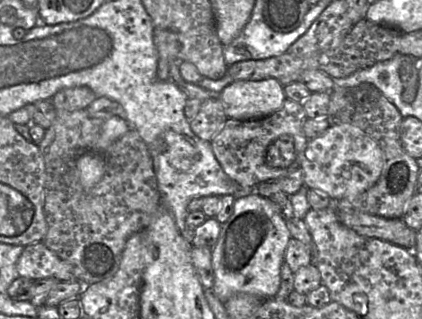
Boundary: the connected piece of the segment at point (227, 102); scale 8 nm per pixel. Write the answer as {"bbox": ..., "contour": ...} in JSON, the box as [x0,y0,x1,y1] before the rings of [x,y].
{"bbox":[218,78,286,121],"contour":[[[274,78],[260,81],[234,81],[218,96],[227,117],[239,121],[271,115],[286,99],[284,86]]]}

